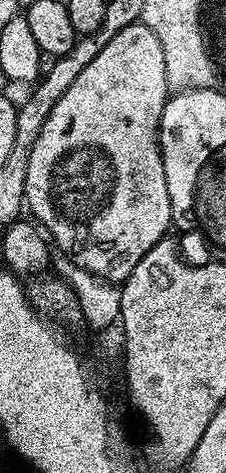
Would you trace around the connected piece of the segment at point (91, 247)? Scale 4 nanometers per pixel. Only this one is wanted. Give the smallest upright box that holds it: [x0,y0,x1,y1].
[23,23,173,285]

